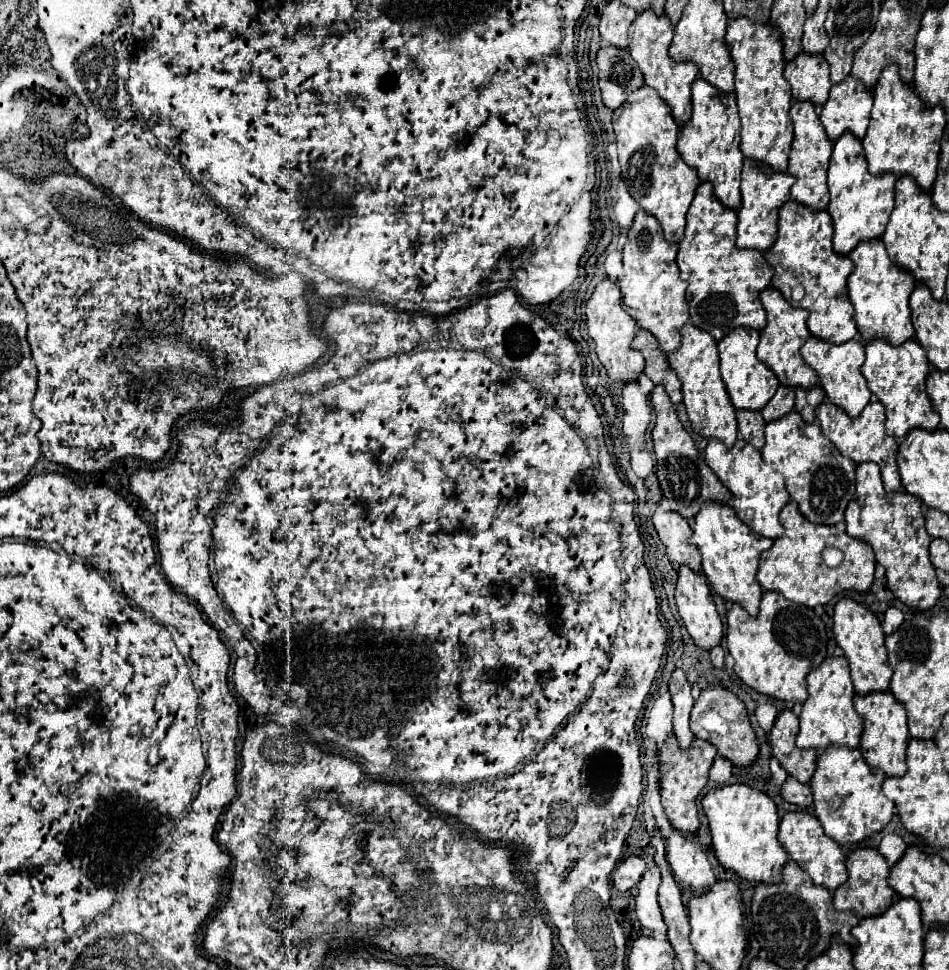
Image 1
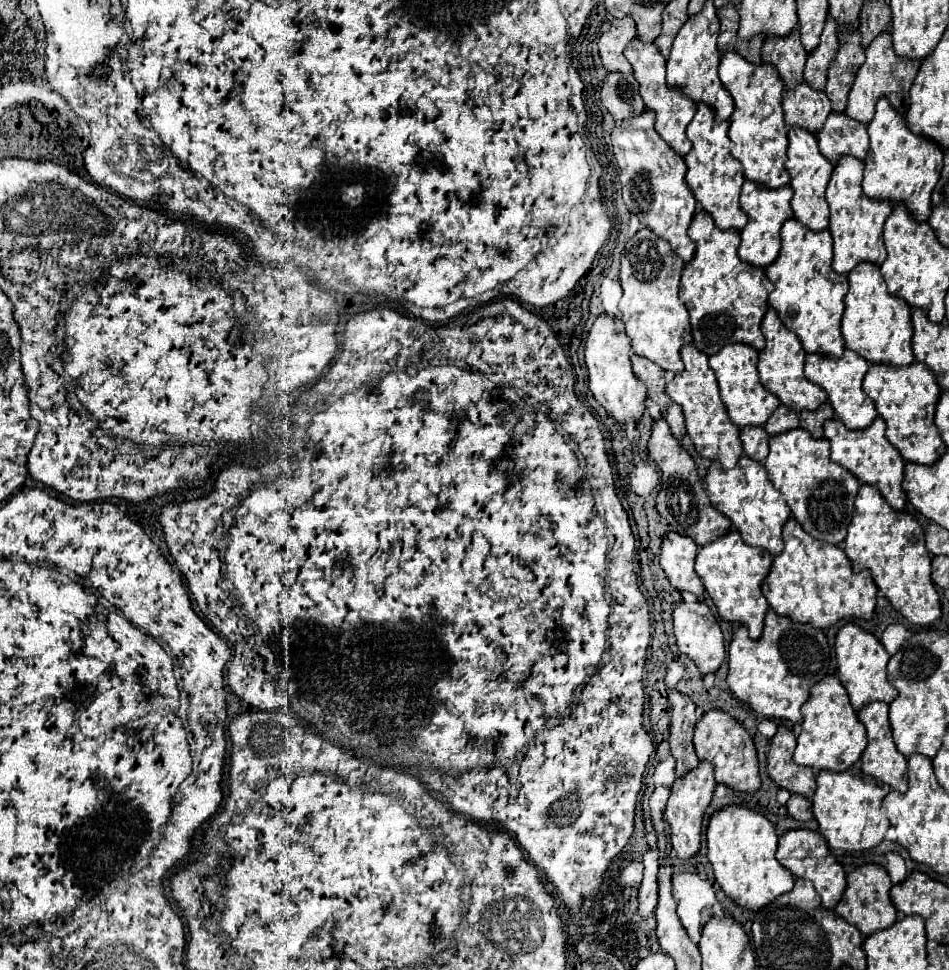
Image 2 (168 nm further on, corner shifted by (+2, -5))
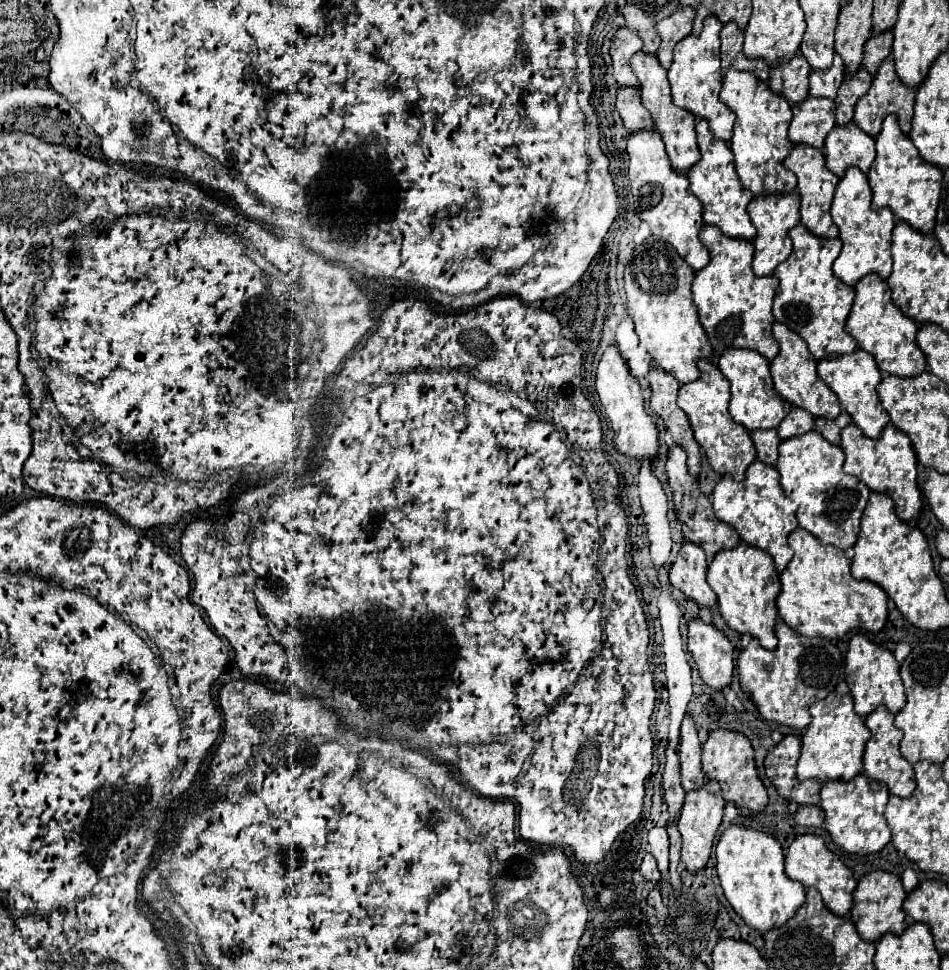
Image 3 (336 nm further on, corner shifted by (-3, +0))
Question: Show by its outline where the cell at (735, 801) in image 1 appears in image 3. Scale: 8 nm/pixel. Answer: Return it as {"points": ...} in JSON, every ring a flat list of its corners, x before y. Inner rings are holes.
{"points":[[730,825,716,845,716,871,732,909,760,933,780,927,806,901,804,885,784,875,784,851,780,841,760,829]]}

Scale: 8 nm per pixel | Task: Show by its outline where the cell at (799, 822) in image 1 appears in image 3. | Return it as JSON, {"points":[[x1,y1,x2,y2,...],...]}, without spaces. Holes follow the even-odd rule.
{"points":[[804,833,792,841,792,845,788,847,788,853,786,853,786,875,790,875,790,879,794,879,794,881,800,881,804,887,814,885,822,893,824,905,834,915,846,915,850,911,852,891,856,889,856,879,854,879,852,871,846,865,842,865,842,861,828,851,828,847,824,845,824,839,820,835]]}

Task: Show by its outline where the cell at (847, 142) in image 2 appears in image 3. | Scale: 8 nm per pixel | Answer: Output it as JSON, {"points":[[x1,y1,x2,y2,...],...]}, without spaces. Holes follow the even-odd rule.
{"points":[[846,123,846,125,836,125,828,137,826,137,826,143,824,143,824,155,826,155,826,167,842,177,842,173,850,167,850,165,856,165,860,167,862,171,868,171,874,157,876,157,876,143,874,143,874,137,872,135,866,135,856,123]]}

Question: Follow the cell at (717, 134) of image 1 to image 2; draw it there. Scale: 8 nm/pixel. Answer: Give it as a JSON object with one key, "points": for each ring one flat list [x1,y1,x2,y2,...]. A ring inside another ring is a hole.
{"points":[[697,104,697,114,687,126,687,138,693,142,693,148,685,156,685,164,689,168,685,182,695,196,699,208,715,220,717,228,741,230,745,228,745,212,741,212,737,200,745,178,741,172,741,164,737,164,737,160,733,160,731,156,731,140,727,136,727,128,727,122,717,124,717,120,713,120,713,112,709,112,705,104]]}

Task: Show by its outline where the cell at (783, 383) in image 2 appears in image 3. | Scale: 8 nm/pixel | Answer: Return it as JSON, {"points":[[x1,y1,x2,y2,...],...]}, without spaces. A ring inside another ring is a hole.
{"points":[[774,323,772,335,774,335,774,339,780,345,780,353,770,363,772,365,772,381,774,381,776,393,784,401,810,411,814,417,834,419,842,411,840,403,838,403,838,397,834,395,834,391,830,387,826,387,826,383,822,383,822,379,818,379,818,375,816,375,816,359,810,355,808,347,806,347,806,341,802,341,798,333,790,331,782,323]]}

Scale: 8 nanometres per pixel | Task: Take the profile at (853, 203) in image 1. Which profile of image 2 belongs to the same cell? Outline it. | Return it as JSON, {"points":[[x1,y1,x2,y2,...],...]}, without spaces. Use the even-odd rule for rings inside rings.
{"points":[[843,156,833,170,833,176,827,184,827,204,831,210,831,226,829,232,835,240,835,258,833,270,837,274,849,274,859,262,871,262,881,266,885,262,885,246,883,246,883,224,889,218,893,206,889,202,869,200,861,190,863,180,863,162,857,158]]}

